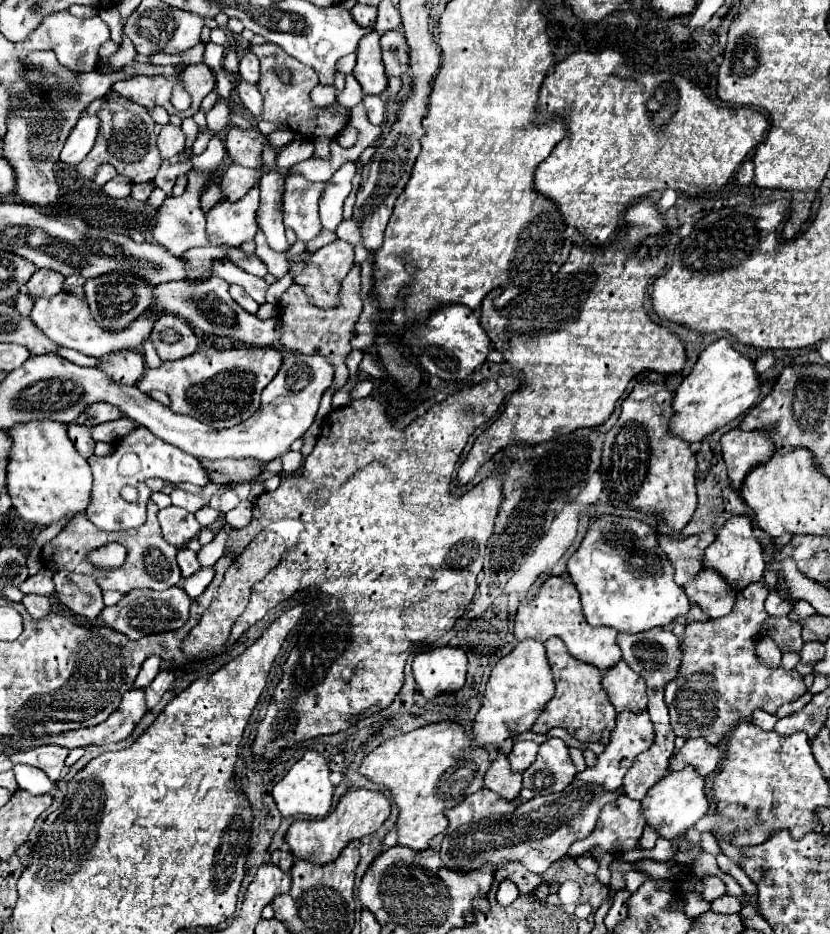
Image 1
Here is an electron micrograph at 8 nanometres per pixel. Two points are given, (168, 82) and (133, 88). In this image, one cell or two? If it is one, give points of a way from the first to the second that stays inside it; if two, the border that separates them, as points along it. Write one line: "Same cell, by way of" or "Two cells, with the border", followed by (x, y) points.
Same cell, by way of (150, 87)

